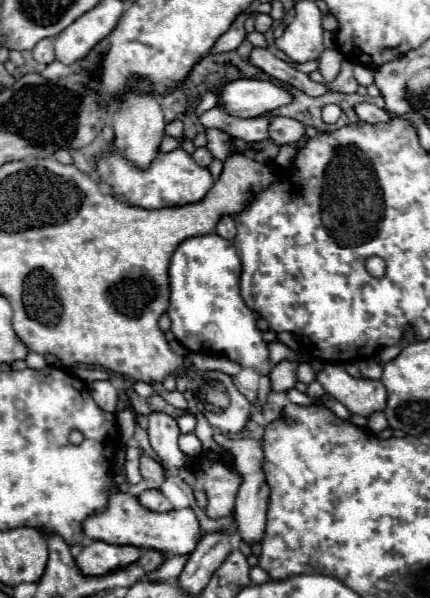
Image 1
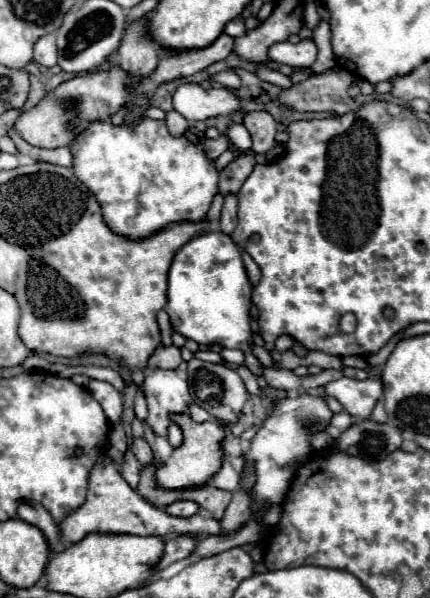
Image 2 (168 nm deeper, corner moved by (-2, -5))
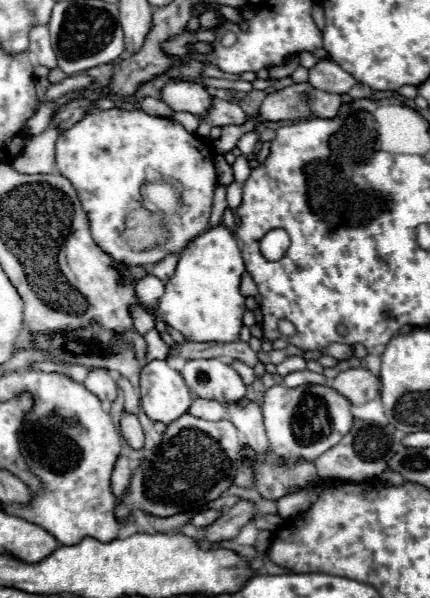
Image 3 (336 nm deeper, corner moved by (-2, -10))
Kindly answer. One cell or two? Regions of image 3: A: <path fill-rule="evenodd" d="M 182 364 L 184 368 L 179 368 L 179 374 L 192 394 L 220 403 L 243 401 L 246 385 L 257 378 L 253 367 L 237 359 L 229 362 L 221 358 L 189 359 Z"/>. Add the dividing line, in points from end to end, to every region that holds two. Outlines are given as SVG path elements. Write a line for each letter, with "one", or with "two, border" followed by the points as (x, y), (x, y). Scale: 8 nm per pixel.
A: two, border (228, 362), (238, 374), (245, 385)

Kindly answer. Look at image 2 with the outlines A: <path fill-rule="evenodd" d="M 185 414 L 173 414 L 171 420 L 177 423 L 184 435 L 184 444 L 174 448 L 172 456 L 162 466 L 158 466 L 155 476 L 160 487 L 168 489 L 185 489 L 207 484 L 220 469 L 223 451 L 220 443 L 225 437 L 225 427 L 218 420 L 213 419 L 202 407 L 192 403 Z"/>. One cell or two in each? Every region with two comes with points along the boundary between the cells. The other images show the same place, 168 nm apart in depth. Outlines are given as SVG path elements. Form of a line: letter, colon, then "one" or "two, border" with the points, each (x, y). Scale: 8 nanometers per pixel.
A: two, border (185, 414), (196, 422), (212, 419)

